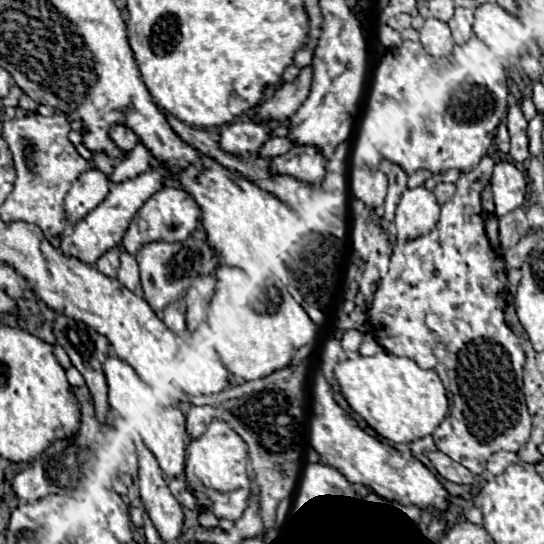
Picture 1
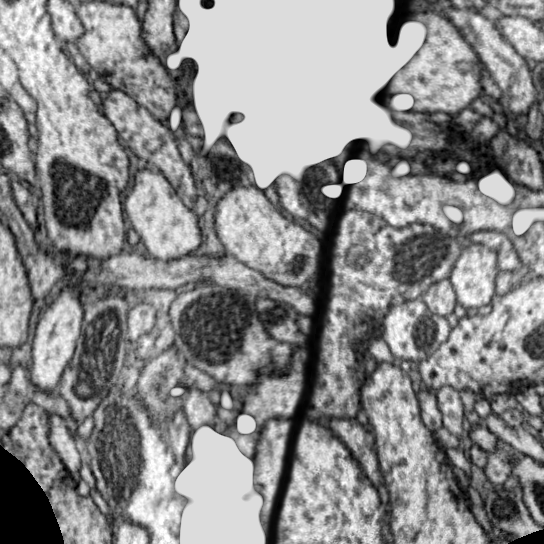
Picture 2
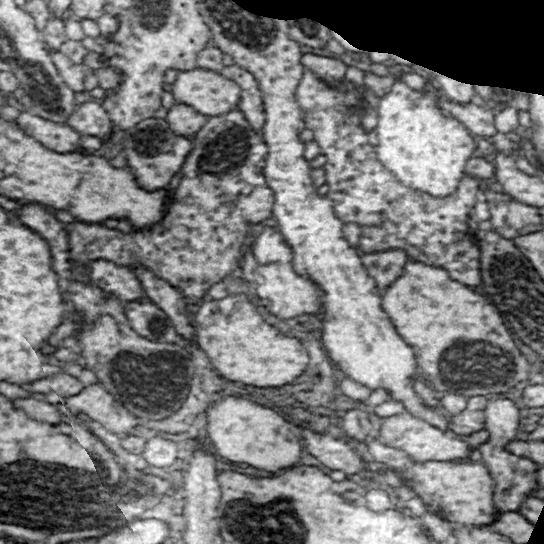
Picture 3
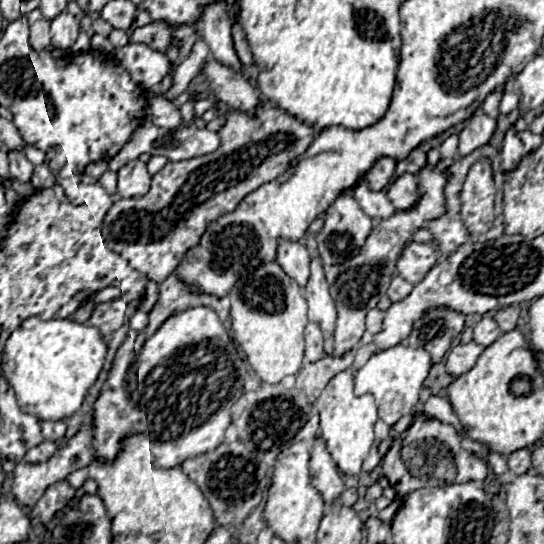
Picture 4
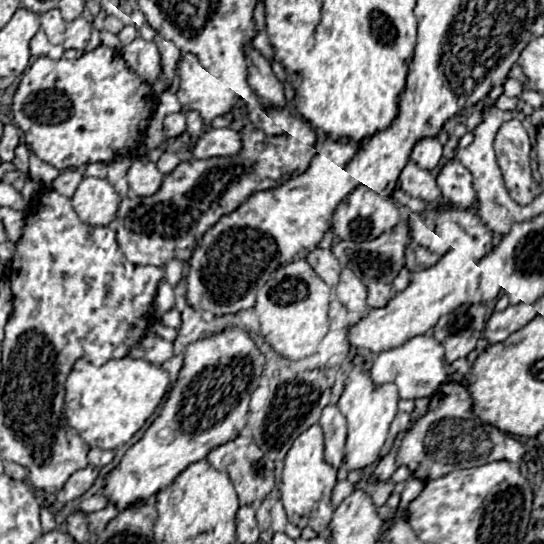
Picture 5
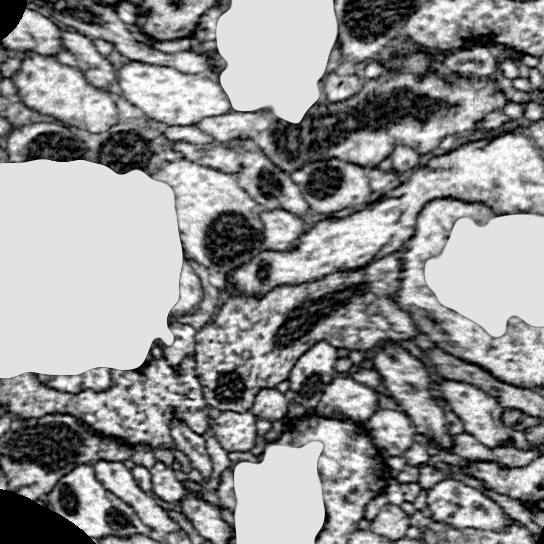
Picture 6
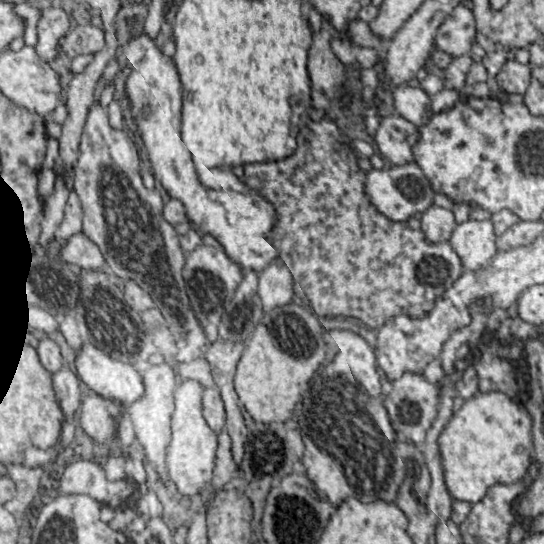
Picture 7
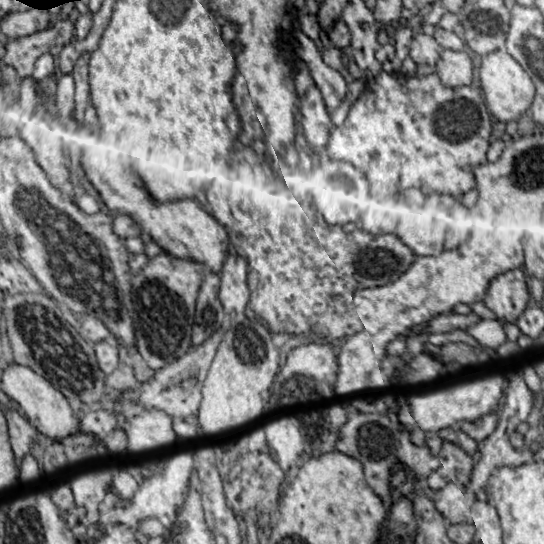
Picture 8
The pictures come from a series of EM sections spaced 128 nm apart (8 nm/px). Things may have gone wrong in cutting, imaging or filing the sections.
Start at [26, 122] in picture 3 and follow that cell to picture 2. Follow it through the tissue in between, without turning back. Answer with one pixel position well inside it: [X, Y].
[431, 415]

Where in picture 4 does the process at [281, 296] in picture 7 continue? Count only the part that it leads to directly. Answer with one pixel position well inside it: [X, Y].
[293, 259]

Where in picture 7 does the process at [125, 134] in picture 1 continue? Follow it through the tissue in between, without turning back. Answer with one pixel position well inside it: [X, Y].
[190, 243]

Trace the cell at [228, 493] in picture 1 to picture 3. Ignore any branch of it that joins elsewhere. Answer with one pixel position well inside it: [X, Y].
[460, 492]

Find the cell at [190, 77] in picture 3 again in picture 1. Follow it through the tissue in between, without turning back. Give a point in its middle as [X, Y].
[417, 213]

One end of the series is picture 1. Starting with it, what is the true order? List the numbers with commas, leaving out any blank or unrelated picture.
1, 5, 4, 6, 7, 8, 2, 3

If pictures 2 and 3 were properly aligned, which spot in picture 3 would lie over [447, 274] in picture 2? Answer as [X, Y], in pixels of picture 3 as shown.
[212, 126]

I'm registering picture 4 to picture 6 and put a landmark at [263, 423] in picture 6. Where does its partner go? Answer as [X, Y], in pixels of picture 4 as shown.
[106, 174]

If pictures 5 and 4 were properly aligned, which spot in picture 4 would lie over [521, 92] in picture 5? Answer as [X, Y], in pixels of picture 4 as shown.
[509, 116]

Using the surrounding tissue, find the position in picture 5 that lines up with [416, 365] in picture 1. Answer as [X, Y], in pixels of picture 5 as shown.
[104, 366]

